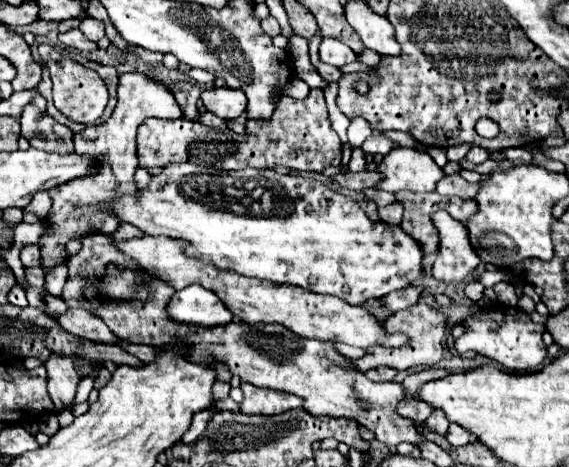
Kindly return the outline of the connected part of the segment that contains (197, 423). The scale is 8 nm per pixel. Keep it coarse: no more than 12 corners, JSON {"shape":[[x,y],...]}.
{"shape":[[214,405],[206,411],[198,411],[192,417],[188,433],[184,443],[192,443],[204,433],[210,419],[214,417]]}

